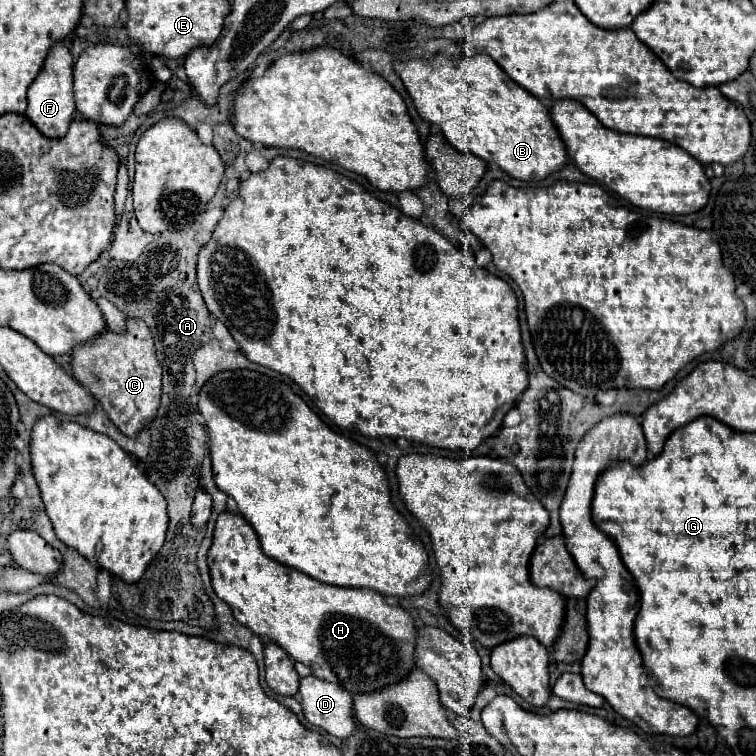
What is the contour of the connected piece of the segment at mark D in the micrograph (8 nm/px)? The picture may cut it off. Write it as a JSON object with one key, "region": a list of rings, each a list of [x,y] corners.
{"region":[[[304,676],[300,678],[298,694],[304,716],[310,724],[338,738],[348,738],[356,730],[352,694],[338,684],[330,684],[316,676]]]}

